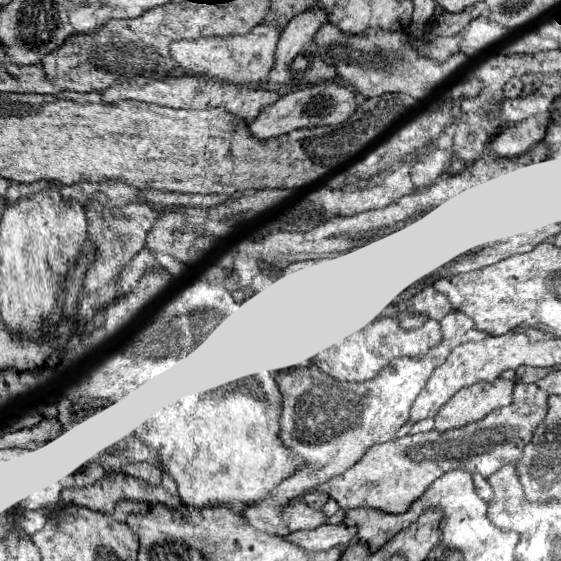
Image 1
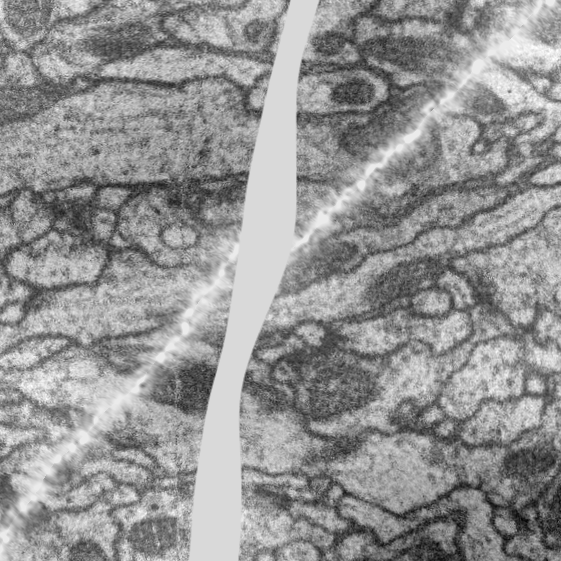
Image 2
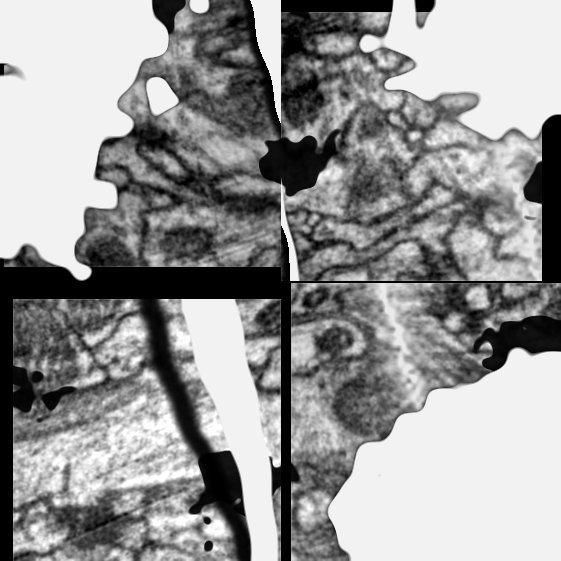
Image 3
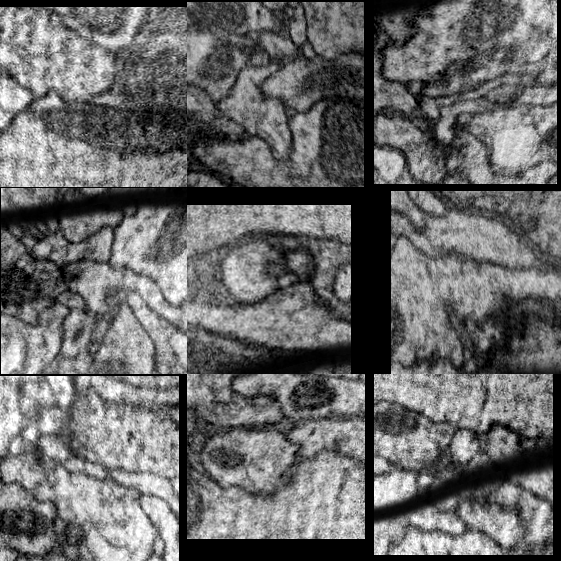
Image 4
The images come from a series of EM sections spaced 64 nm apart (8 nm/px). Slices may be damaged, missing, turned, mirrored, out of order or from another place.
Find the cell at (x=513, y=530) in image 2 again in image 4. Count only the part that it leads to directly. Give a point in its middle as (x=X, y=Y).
(x=71, y=301)

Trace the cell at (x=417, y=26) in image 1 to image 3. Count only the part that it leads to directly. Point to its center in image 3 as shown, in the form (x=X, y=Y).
(x=476, y=297)

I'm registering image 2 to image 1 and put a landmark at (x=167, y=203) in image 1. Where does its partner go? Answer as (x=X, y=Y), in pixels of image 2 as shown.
(x=141, y=194)

